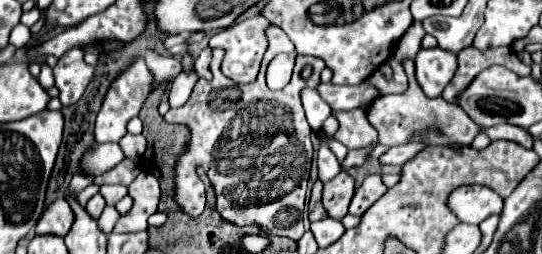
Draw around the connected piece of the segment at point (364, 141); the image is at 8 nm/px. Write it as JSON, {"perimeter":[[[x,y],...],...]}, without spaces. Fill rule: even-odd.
{"perimeter":[[[349,110],[349,112],[333,112],[339,120],[339,130],[333,138],[345,144],[349,150],[365,148],[377,142],[377,130],[369,124],[365,110]]]}

